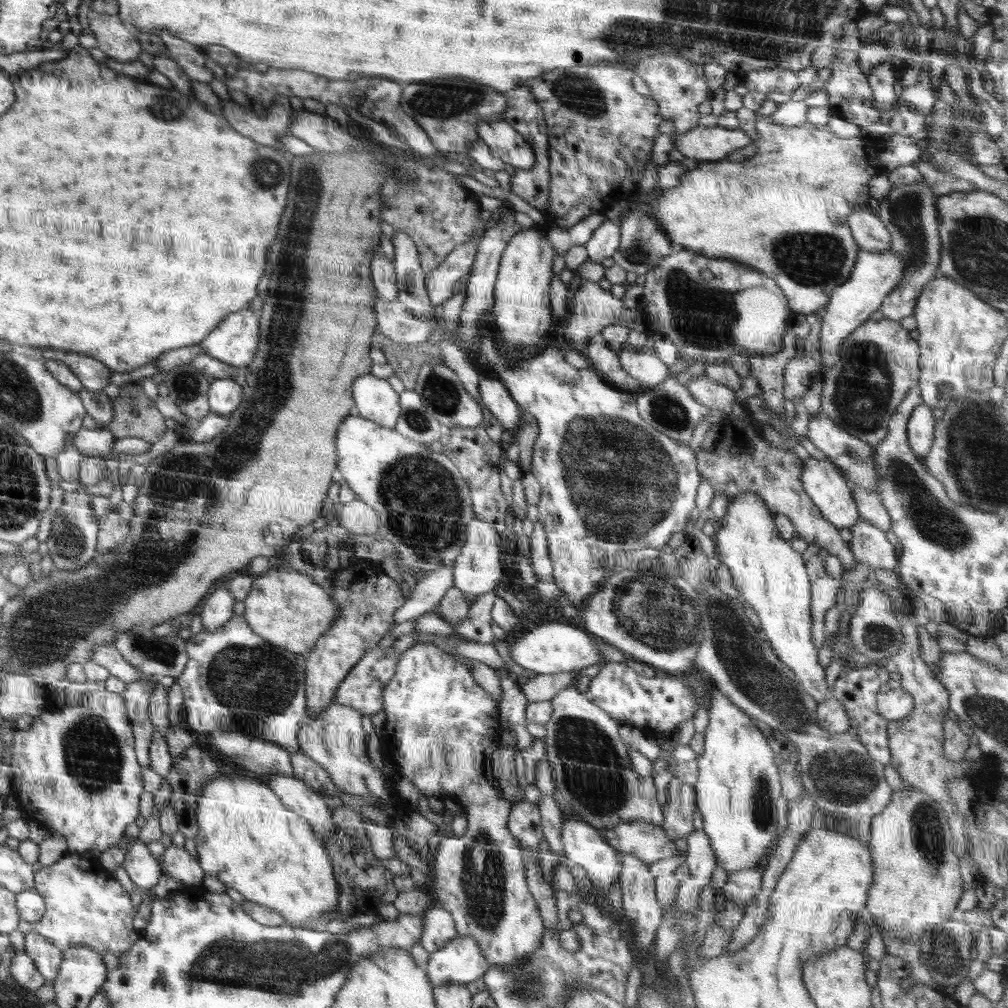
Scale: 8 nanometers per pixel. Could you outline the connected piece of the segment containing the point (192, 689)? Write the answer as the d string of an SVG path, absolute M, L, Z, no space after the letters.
M245 614L233 615L231 620L224 626L220 626L218 630L214 632L200 632L196 634L194 638L190 637L186 642L186 650L188 655L188 660L184 670L180 673L179 677L175 678L175 682L180 685L183 692L184 703L182 708L186 710L186 720L184 720L184 727L189 729L198 739L206 736L209 732L213 730L220 730L224 732L238 732L244 736L250 738L256 736L258 739L264 739L265 741L273 741L277 745L280 745L283 750L287 750L290 754L295 753L300 750L298 731L299 724L302 718L305 718L305 663L297 662L296 655L289 650L282 647L277 647L272 645L266 640L260 638L252 632L252 628L248 626L248 622L245 620Z

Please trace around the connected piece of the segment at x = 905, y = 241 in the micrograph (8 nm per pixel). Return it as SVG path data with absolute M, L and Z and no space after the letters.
M920 179L913 185L900 185L892 187L883 200L879 200L880 220L891 234L889 250L895 252L905 264L905 275L900 279L898 288L892 290L881 302L880 312L884 319L899 322L906 316L913 316L916 299L920 297L922 289L938 273L938 265L941 259L941 238L937 223L936 195L930 189L928 183Z

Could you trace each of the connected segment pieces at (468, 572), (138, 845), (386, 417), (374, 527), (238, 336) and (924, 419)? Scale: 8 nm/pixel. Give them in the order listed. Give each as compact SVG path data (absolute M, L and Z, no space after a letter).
M474 518L472 522L468 522L466 527L466 541L464 548L460 550L460 556L456 558L454 564L454 587L458 587L469 604L488 591L497 590L500 580L503 577L502 566L500 565L500 537L496 530L490 528L490 524Z
M140 840L130 843L123 867L132 882L135 882L141 889L150 889L160 880L161 865L150 853L147 844Z
M371 373L355 378L352 388L354 412L373 420L380 426L393 429L400 414L399 393L386 379Z
M362 500L339 503L336 505L338 526L348 530L351 534L373 535L383 528L383 520L376 510Z
M249 304L245 309L228 315L201 340L200 346L214 359L244 369L255 357L259 338L259 320Z
M919 404L913 410L907 424L907 439L915 455L922 458L931 449L935 424L932 408L927 404Z

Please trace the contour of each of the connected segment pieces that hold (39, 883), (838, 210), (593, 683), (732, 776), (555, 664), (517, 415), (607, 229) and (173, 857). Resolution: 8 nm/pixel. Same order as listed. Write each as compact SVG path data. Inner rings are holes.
M68 853L58 862L38 869L34 889L45 899L45 913L36 922L19 920L17 929L25 935L37 932L63 951L76 945L88 945L102 956L112 954L114 958L130 950L139 938L132 926L137 910L130 901L129 892L92 857L86 860L81 853Z
M754 112L752 114L756 117L756 132L759 132L759 136L756 136L754 140L756 154L752 158L742 162L720 160L693 164L691 169L680 177L680 182L676 186L661 189L661 196L650 203L651 214L653 214L655 222L663 228L667 237L674 244L678 244L679 247L697 252L709 259L728 259L745 264L751 269L759 270L776 282L778 288L785 294L788 306L792 310L798 310L799 313L805 315L819 312L822 307L826 307L830 302L834 288L838 288L840 283L846 282L852 274L860 248L851 235L847 218L858 209L870 208L868 204L870 198L868 181L878 174L878 167L882 165L878 156L882 152L883 143L874 138L867 138L863 134L852 138L839 138L830 131L828 125L817 126L806 121L798 126L782 126L774 123L771 116Z
M610 661L591 678L584 696L605 710L618 724L632 726L656 737L678 732L679 724L684 719L694 719L698 706L693 693L692 688L686 686L680 678L657 673L639 674L625 662Z
M714 687L710 689L710 700L706 702L706 708L708 709L709 724L705 728L704 735L704 750L703 753L697 757L697 770L695 782L695 796L696 796L696 809L699 810L702 820L704 821L703 831L710 839L713 851L717 858L717 864L720 864L722 868L726 869L728 875L730 873L742 870L751 869L754 867L764 865L766 858L770 854L774 843L780 835L780 829L776 821L776 801L781 796L781 782L779 779L778 770L775 764L775 754L772 747L768 744L764 735L759 731L759 728L753 723L753 720L749 717L747 712L744 712L741 708L738 708L733 702L730 702L718 688Z
M552 622L522 634L514 644L509 646L511 659L513 663L521 666L524 670L528 669L536 674L554 674L581 670L581 668L598 664L604 660L603 654L592 639L593 637L583 628L579 629L578 626Z
M488 373L482 374L479 382L479 396L502 424L504 430L512 434L518 431L522 410L501 380L489 376Z
M606 218L602 224L592 233L588 242L583 244L588 252L588 260L602 262L604 258L610 258L617 251L621 241L621 223Z
M170 845L165 848L163 866L166 867L167 876L177 878L187 887L199 886L203 882L205 872L198 861L189 854L185 847Z

